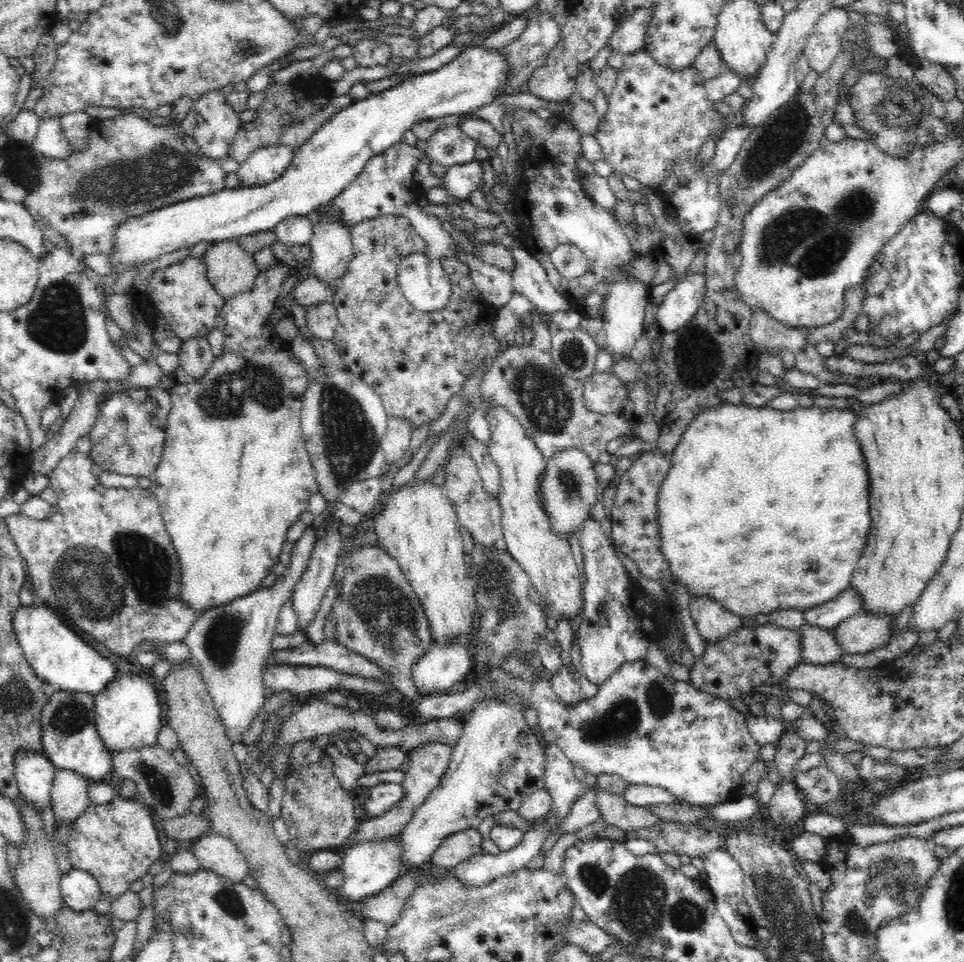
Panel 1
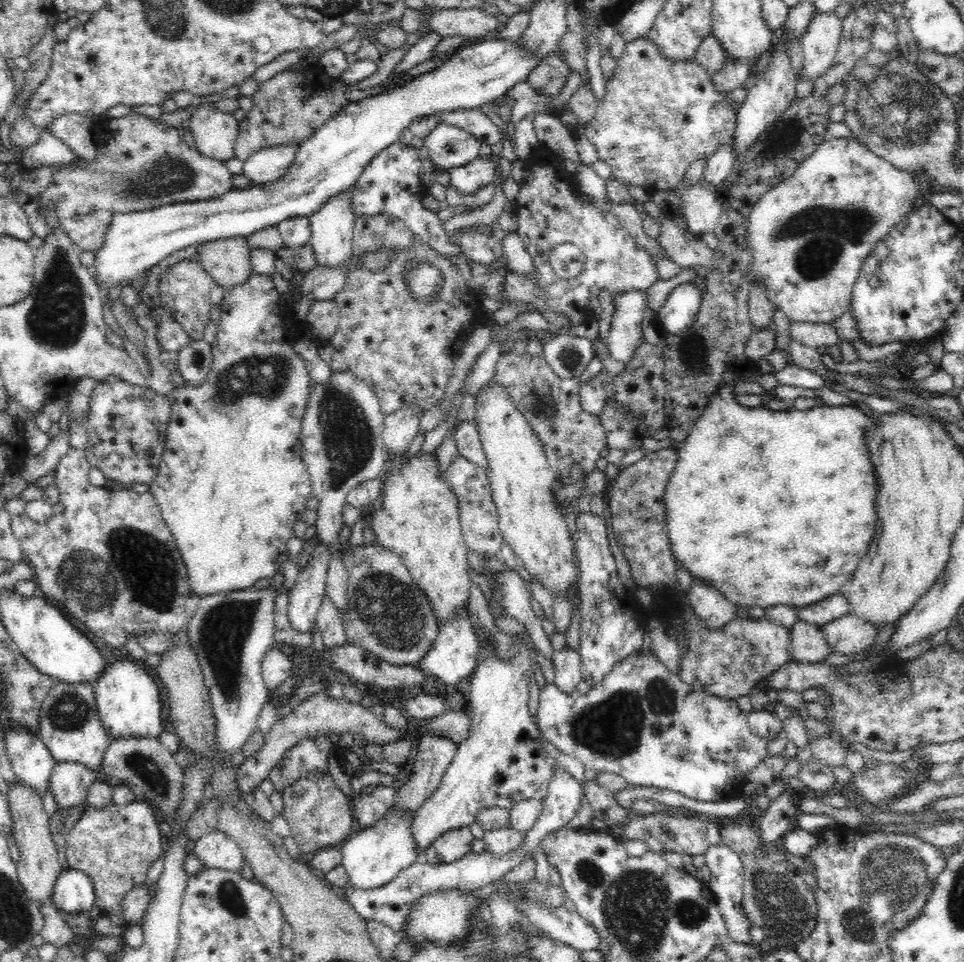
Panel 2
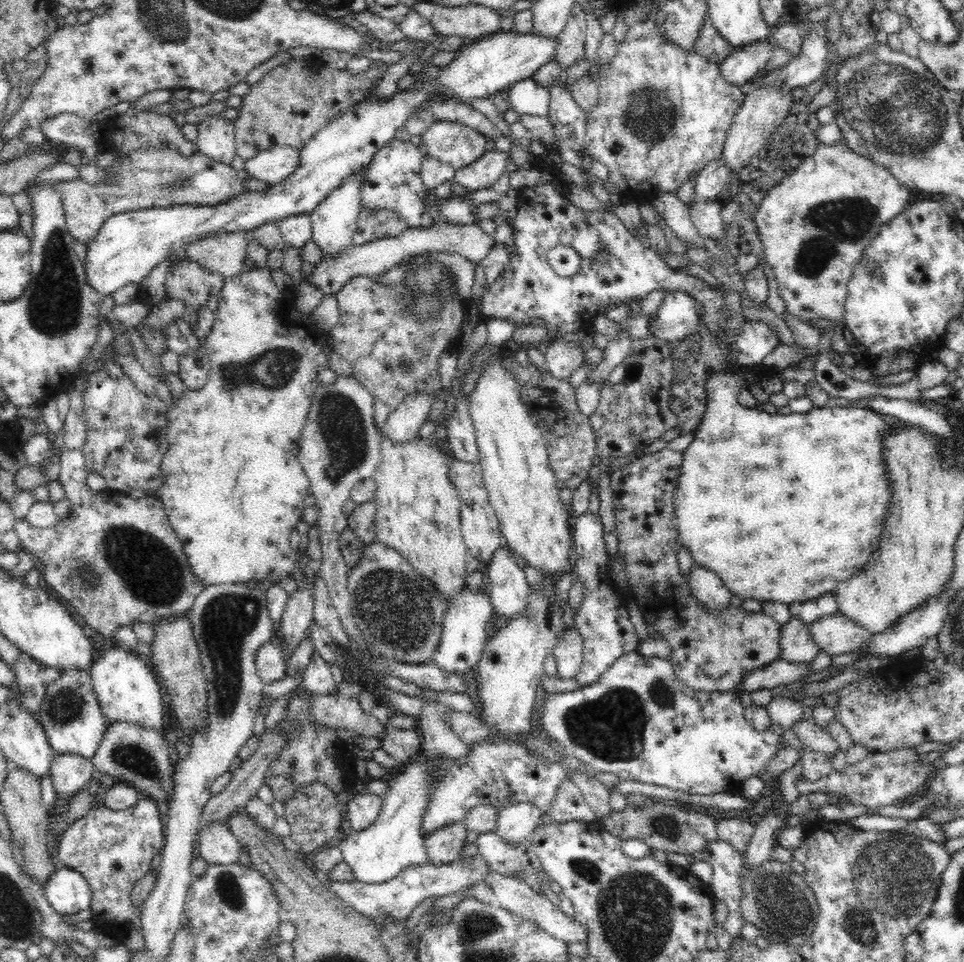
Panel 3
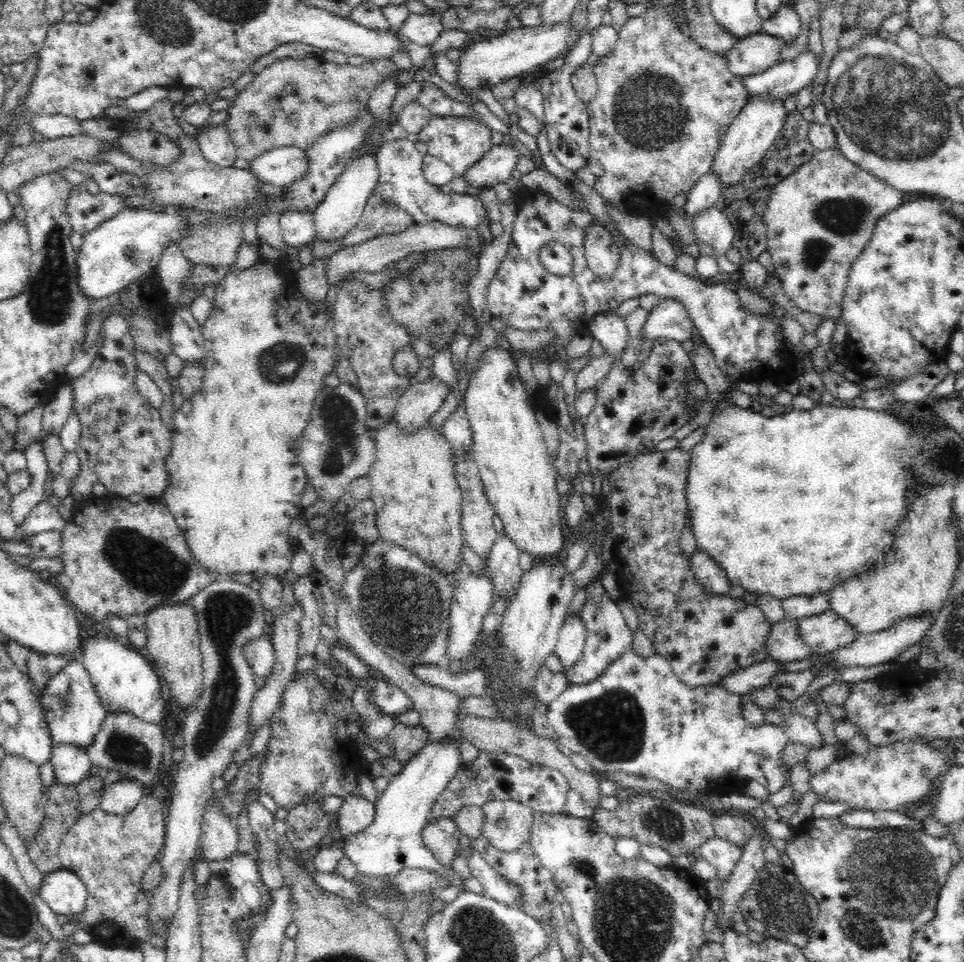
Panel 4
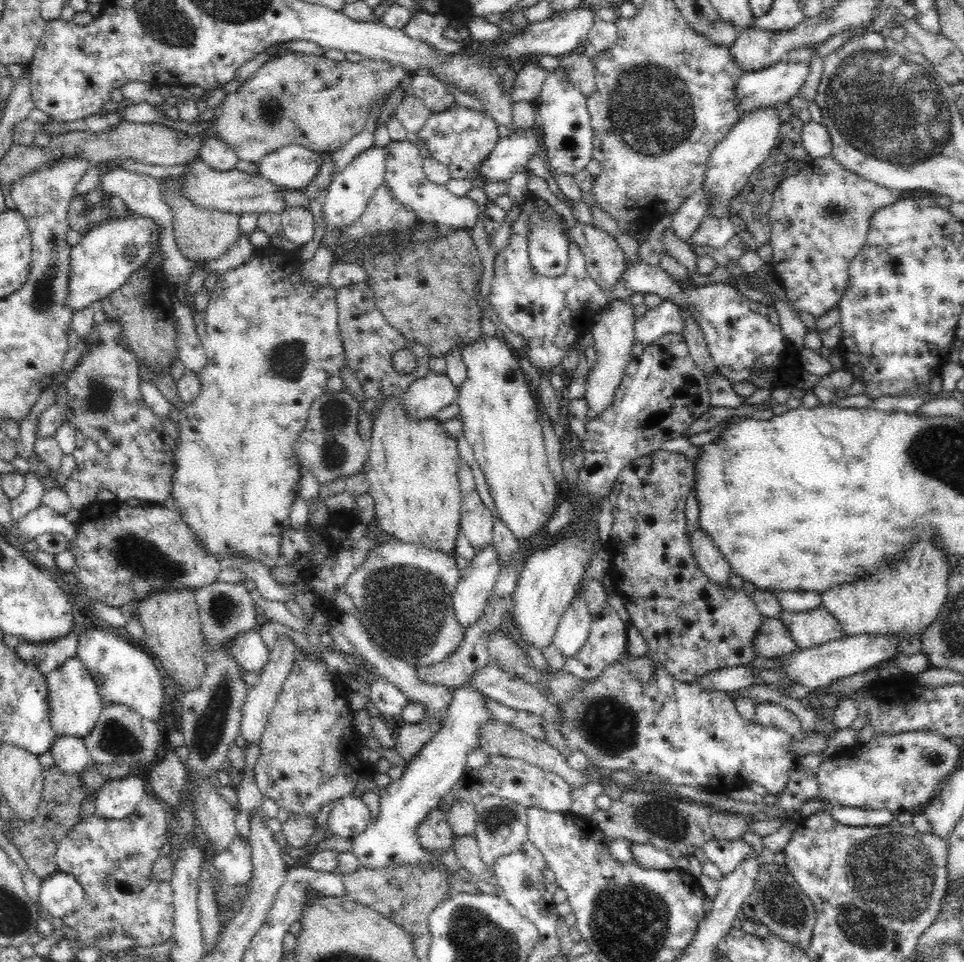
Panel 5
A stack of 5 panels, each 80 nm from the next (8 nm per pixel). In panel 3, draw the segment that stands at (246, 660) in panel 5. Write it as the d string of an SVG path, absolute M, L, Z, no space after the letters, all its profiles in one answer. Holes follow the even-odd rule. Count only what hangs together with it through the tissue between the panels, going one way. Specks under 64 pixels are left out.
M270 640L256 651L256 669L258 676L266 684L283 680L287 675L287 664L276 640Z

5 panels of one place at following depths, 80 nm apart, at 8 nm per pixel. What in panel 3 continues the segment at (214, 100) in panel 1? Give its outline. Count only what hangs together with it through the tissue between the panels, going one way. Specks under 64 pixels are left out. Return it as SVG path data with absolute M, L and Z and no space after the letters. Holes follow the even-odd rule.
M208 114L198 125L197 149L208 158L230 165L237 155L233 121Z

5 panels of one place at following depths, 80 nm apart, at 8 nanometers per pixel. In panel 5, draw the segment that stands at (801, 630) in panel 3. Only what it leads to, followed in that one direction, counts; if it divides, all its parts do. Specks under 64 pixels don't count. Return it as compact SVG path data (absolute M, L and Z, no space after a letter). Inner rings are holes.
M764 617L756 634L751 642L754 652L767 659L782 658L800 649L779 618Z

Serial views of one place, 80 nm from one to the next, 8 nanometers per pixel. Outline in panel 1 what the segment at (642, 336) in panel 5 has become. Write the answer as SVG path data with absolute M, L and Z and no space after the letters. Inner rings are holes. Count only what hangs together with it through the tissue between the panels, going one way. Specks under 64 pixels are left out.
M706 274L685 276L659 304L656 321L663 333L685 327L697 314L706 292Z

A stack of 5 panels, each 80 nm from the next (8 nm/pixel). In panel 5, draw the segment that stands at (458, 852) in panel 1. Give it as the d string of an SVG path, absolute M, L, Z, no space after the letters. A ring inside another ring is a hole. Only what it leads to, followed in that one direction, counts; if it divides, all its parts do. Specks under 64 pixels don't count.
M438 807L428 812L419 824L416 834L424 849L436 852L450 850L453 836L456 835L450 828L446 815Z

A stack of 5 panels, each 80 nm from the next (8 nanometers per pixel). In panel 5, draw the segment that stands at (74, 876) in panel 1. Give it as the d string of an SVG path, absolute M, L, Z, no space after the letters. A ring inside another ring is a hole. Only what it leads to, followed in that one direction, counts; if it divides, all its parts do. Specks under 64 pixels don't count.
M58 871L41 882L39 897L41 905L54 918L74 914L83 903L84 891L76 877Z

